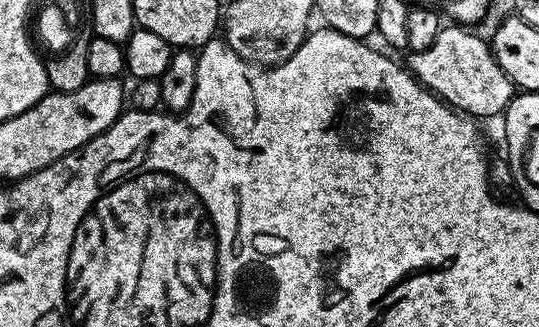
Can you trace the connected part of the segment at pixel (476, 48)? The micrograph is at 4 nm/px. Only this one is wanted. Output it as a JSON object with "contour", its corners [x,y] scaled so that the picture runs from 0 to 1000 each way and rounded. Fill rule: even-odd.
{"contour":[[[831,70],[790,156],[764,162],[761,220],[790,272],[831,312],[840,333],[878,361],[926,361],[950,309],[954,263],[913,162],[911,135],[859,73]]]}

